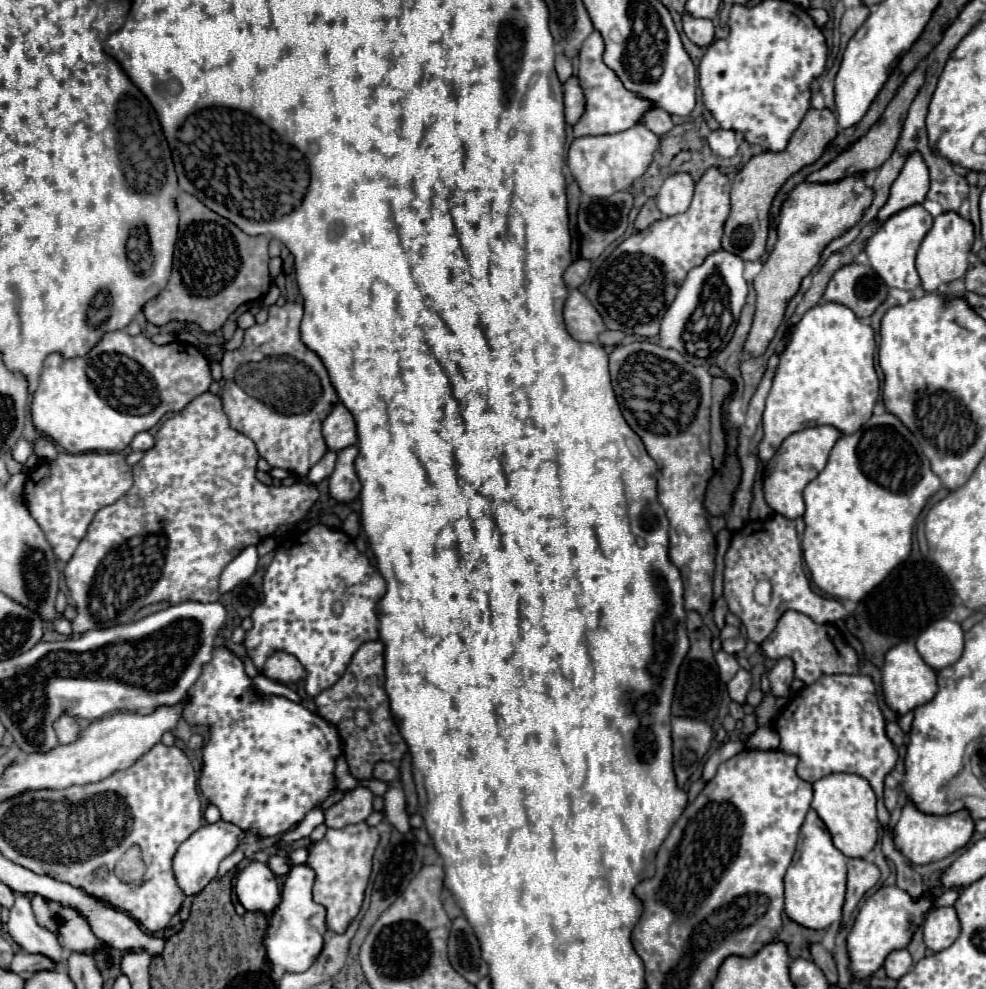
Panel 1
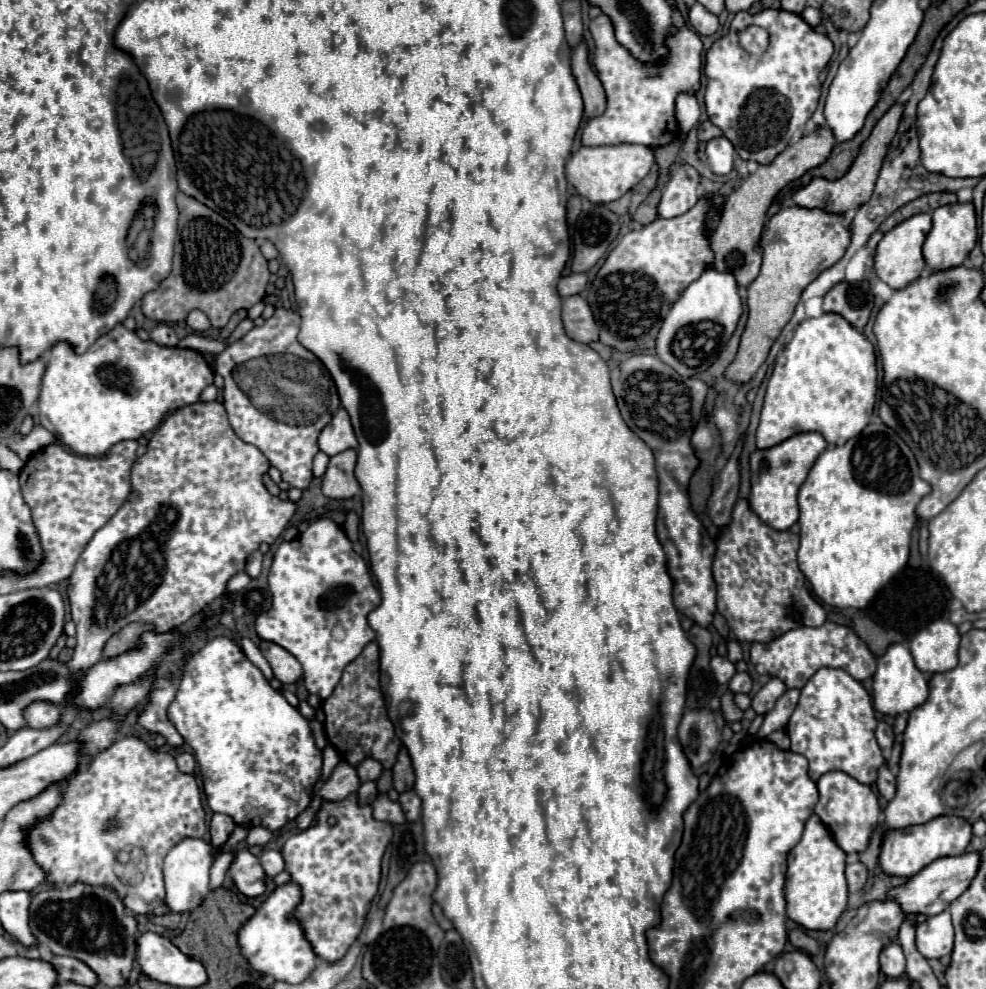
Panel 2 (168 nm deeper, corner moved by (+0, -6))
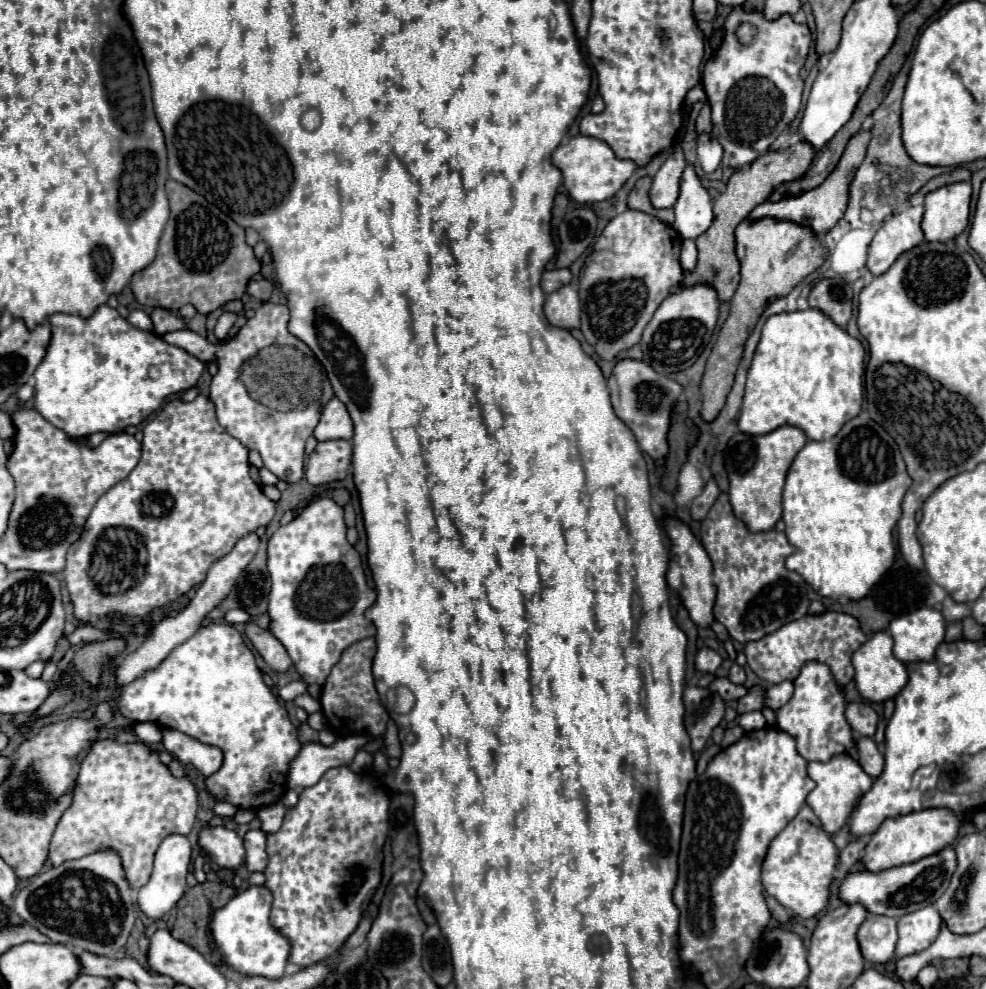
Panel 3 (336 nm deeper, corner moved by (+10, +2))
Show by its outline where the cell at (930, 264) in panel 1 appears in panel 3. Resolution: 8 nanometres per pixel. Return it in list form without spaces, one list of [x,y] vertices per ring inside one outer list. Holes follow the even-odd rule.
[[[970,181],[952,183],[926,195],[922,219],[926,241],[952,241],[968,227],[970,195]]]

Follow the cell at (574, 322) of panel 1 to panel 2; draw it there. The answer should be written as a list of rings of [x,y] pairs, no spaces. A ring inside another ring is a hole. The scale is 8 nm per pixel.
[[[572,295],[562,301],[562,323],[570,339],[578,343],[598,341],[598,327],[594,315],[582,295]]]

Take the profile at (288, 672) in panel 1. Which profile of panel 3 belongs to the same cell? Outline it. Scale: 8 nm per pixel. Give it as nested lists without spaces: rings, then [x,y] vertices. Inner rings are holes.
[[[248,623],[246,625],[246,637],[252,641],[254,649],[262,655],[262,659],[266,661],[266,665],[272,671],[282,673],[292,665],[292,659],[290,659],[288,651],[270,631],[258,627],[256,623]]]

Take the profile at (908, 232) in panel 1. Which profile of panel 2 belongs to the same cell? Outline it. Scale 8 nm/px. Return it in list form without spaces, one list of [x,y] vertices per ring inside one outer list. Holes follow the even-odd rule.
[[[918,213],[906,219],[904,223],[896,225],[892,231],[888,231],[878,243],[876,257],[874,257],[874,271],[892,289],[902,289],[906,281],[914,281],[914,277],[920,277],[920,273],[926,269],[926,261],[922,257],[922,243],[930,227],[932,227],[932,217],[928,213]]]

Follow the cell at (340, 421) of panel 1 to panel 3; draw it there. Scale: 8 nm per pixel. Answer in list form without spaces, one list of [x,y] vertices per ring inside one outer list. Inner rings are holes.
[[[332,397],[324,407],[320,423],[314,429],[314,437],[318,441],[334,441],[334,439],[352,439],[352,419],[346,411],[346,405]]]

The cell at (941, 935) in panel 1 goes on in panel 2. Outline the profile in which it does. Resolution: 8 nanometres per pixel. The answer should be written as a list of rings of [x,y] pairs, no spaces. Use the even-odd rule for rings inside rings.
[[[948,911],[928,917],[924,923],[916,927],[916,949],[926,959],[940,959],[944,955],[950,955],[952,947],[954,947],[954,927]]]

